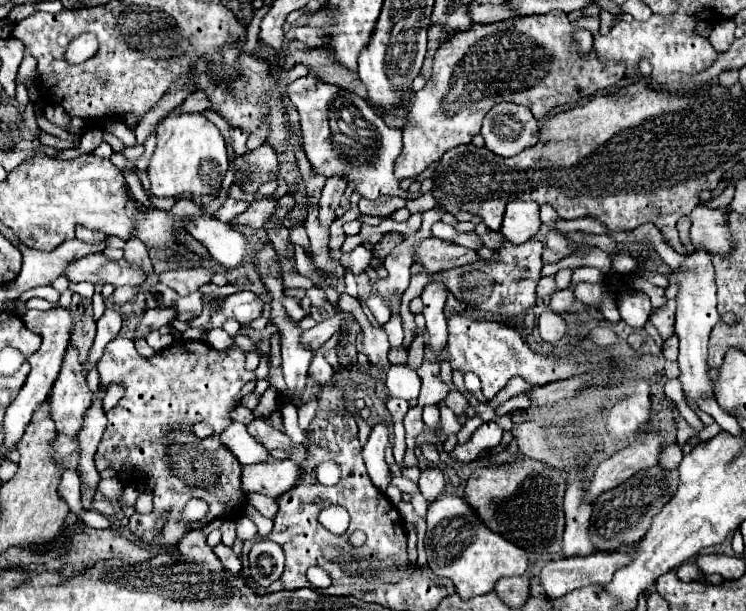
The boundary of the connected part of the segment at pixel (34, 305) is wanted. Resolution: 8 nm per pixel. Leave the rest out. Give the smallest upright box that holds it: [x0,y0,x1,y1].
[25,298,61,311]

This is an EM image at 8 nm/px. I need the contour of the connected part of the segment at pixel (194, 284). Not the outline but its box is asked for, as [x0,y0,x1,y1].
[158,266,212,296]

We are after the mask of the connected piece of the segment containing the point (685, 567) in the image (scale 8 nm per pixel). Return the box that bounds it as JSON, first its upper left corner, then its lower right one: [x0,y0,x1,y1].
[676,562,702,582]

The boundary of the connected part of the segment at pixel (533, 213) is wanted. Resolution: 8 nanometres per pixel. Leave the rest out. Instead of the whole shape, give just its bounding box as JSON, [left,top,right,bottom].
[502,202,540,244]

